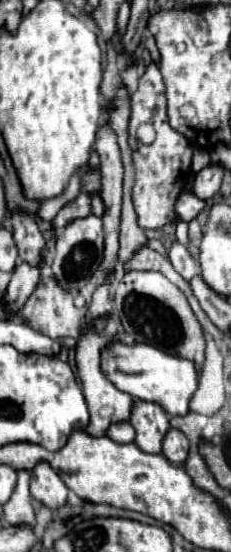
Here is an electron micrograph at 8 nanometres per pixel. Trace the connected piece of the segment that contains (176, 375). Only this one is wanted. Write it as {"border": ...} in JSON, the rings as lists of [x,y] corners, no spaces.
{"border":[[[112,343],[102,353],[102,369],[120,391],[140,401],[158,403],[168,415],[186,415],[190,411],[190,399],[194,397],[198,389],[198,379],[200,379],[196,373],[194,361],[168,355],[162,349],[156,349],[144,343],[138,343],[132,347],[122,343]]]}

